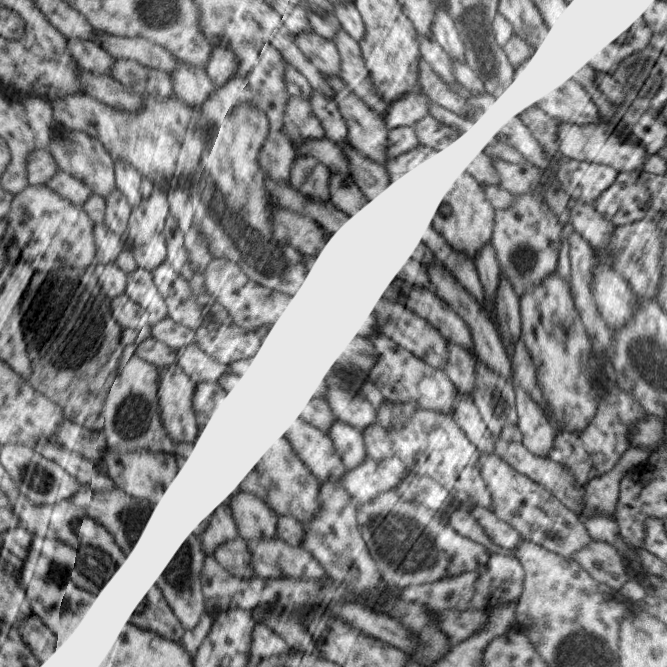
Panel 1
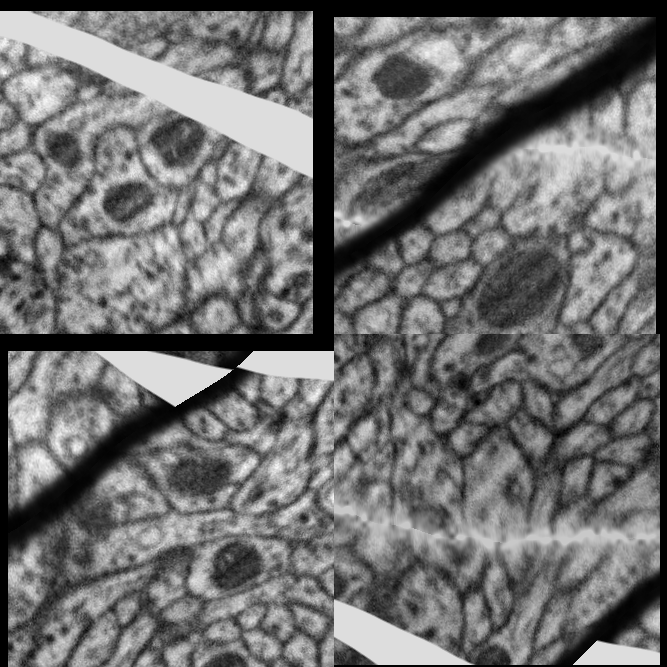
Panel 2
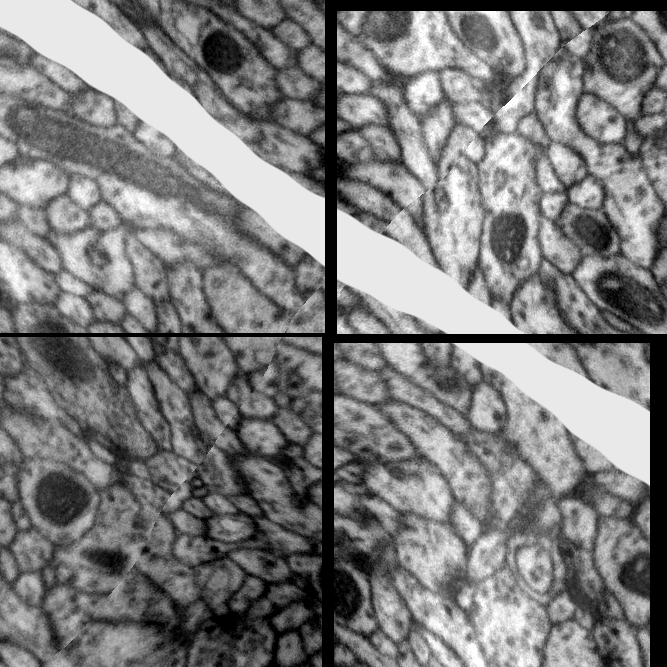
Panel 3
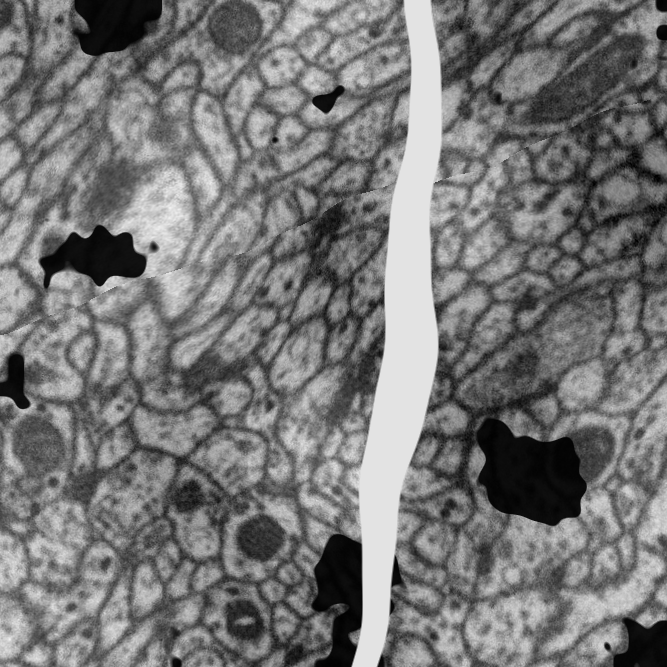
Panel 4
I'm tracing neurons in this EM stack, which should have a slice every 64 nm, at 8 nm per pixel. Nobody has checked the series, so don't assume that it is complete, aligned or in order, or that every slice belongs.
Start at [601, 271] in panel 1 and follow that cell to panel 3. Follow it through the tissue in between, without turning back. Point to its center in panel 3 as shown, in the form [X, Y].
[552, 245]

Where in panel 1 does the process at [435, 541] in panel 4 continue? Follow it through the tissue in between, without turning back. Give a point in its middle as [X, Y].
[225, 652]

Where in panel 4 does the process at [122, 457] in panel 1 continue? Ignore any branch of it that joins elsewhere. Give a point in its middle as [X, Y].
[451, 421]

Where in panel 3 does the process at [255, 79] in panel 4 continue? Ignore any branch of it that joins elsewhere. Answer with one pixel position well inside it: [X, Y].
[415, 157]

